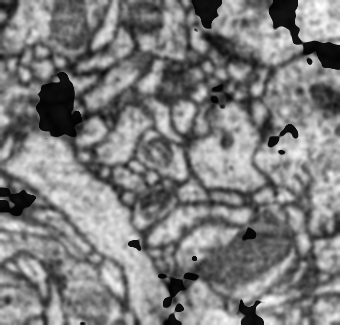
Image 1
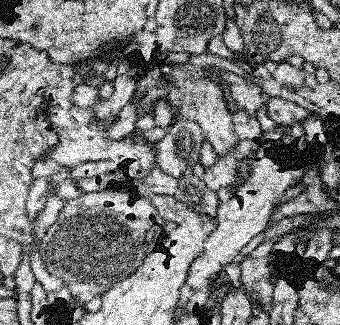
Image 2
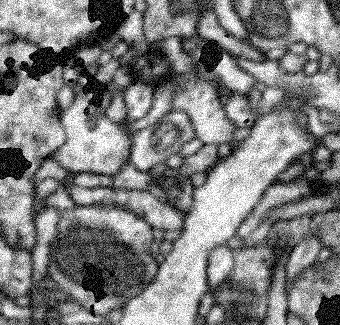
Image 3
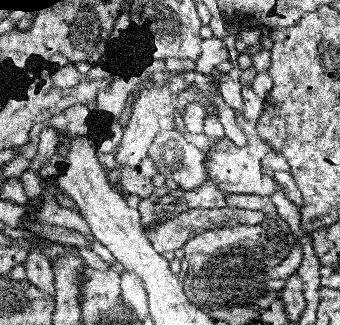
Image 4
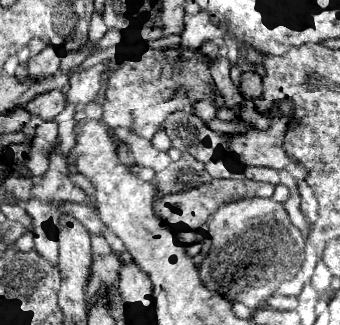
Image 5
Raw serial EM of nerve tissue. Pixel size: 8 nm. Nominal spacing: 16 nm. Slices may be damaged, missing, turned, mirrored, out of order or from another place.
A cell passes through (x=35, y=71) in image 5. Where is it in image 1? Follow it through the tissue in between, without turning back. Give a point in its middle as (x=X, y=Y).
(x=43, y=70)

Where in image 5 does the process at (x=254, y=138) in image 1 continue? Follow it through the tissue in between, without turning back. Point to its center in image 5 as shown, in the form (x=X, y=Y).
(x=259, y=149)

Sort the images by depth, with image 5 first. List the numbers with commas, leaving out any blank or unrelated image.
5, 2, 4, 3, 1

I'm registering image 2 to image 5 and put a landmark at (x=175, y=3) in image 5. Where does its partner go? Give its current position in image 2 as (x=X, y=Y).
(x=163, y=20)

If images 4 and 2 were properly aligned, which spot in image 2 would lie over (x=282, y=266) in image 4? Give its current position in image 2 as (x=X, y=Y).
(x=47, y=277)

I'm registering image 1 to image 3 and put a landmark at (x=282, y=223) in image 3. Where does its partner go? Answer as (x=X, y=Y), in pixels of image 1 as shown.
(x=51, y=241)

